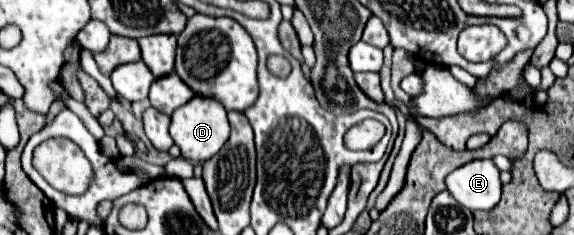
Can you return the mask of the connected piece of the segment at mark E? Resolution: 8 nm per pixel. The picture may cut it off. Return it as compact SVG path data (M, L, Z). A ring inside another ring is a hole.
M473 160L447 176L447 190L469 210L491 210L501 198L499 168L493 160Z

